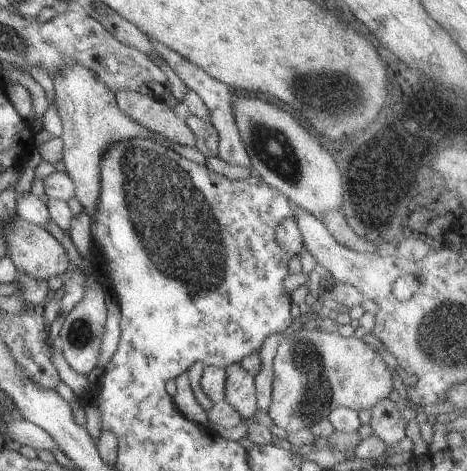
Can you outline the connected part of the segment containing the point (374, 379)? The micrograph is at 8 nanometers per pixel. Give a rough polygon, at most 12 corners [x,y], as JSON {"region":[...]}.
{"region":[[298,327],[273,358],[272,422],[371,409],[392,371],[358,335]]}

